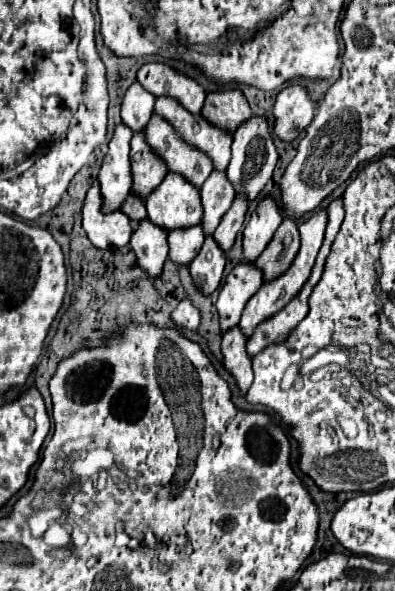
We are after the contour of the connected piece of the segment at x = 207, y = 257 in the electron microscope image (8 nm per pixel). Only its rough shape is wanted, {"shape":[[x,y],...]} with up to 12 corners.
{"shape":[[212,237],[190,263],[194,287],[212,295],[222,281],[224,253]]}

